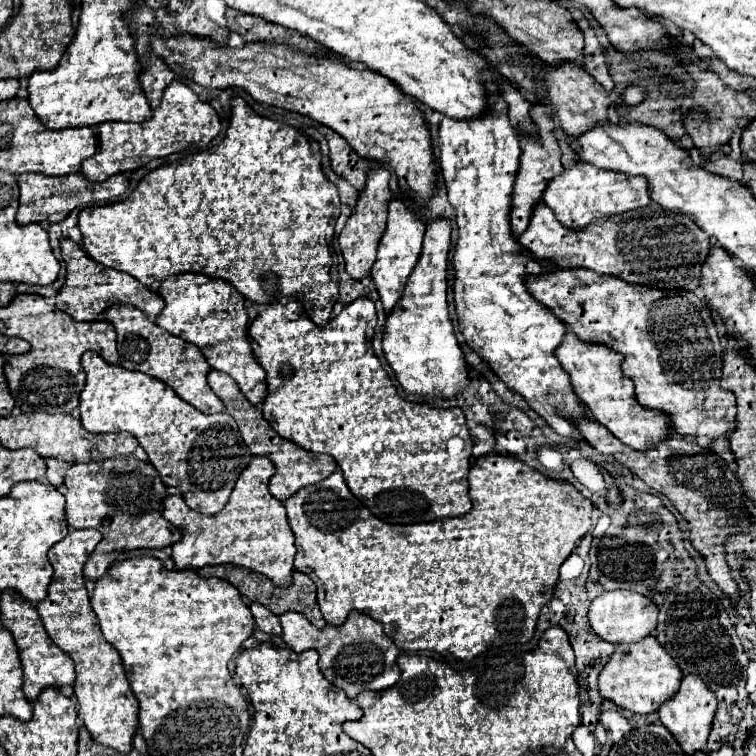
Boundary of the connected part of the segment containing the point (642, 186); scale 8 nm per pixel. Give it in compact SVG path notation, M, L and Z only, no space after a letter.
M576 162L572 168L566 168L562 170L562 174L552 178L552 182L544 190L542 200L554 210L556 218L564 226L582 228L600 218L610 218L626 210L642 208L650 202L650 194L644 176L628 176L624 172L602 170L592 164Z

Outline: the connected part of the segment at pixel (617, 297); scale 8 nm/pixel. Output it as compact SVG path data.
M552 268L550 272L542 272L538 276L526 276L526 288L528 292L544 306L548 306L556 316L560 316L560 320L564 324L570 326L570 330L584 342L590 342L590 344L606 344L608 348L624 354L624 360L622 360L622 372L624 376L628 376L634 386L636 386L636 400L646 406L646 408L652 408L652 410L662 410L662 412L668 412L672 416L672 426L678 434L692 434L692 436L708 436L708 438L718 438L730 430L736 428L736 398L732 392L720 388L720 376L722 376L722 336L720 336L720 328L716 326L716 322L712 320L708 308L704 306L702 298L694 292L688 292L688 290L658 290L658 288L644 288L642 284L624 284L624 280L616 280L616 276L600 276L588 268Z

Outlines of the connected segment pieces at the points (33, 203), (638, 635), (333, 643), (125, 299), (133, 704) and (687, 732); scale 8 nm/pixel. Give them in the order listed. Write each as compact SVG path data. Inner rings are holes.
M22 174L18 176L18 186L20 186L20 206L18 206L18 214L16 214L16 222L20 226L24 224L32 224L32 222L62 222L76 206L88 206L94 202L112 202L114 198L122 196L128 188L128 178L120 176L112 176L108 180L104 180L104 184L96 184L90 182L88 178L80 176L80 174L68 174L68 176L46 176L46 174Z
M616 590L616 592L604 592L596 600L592 600L590 610L588 610L588 620L592 630L608 642L638 642L646 638L648 634L654 632L656 628L656 618L658 618L658 608L656 604L638 594L638 592L628 592L628 590Z
M284 612L280 616L282 638L294 652L304 652L314 648L320 654L320 670L330 684L342 688L348 698L356 698L364 690L386 690L400 678L400 668L396 664L398 648L382 632L382 624L372 620L362 612L350 612L348 620L342 626L316 628L304 614Z
M64 238L60 242L60 248L62 248L62 260L66 262L66 280L56 294L54 304L56 308L72 316L74 320L78 322L98 320L98 316L112 304L130 304L152 316L156 316L162 310L164 300L150 288L142 286L136 278L132 278L124 272L118 272L114 268L104 268L102 264L96 264L84 252L84 248L80 244L72 242L70 238Z
M74 530L50 548L48 558L54 568L54 578L50 582L46 600L38 602L36 610L50 640L74 660L74 694L78 700L78 716L88 728L92 740L128 754L132 750L132 738L138 730L138 700L126 680L120 654L104 640L100 632L82 576L82 568L100 538L102 534L98 530Z
M688 674L688 676L682 678L680 690L670 700L666 700L662 704L662 708L658 710L658 716L660 716L660 722L676 738L680 748L686 754L694 754L696 750L702 750L706 746L714 712L716 712L716 696L714 696L714 692L698 676Z

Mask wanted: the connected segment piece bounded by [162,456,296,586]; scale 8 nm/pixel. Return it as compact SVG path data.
M254 456L248 468L236 480L236 488L222 512L206 516L186 506L182 496L164 500L164 518L172 522L182 538L172 546L172 560L178 570L202 568L208 564L238 564L268 576L278 586L292 584L292 560L296 554L294 534L286 520L286 510L280 500L268 492L268 482L274 474L274 464L264 456Z

